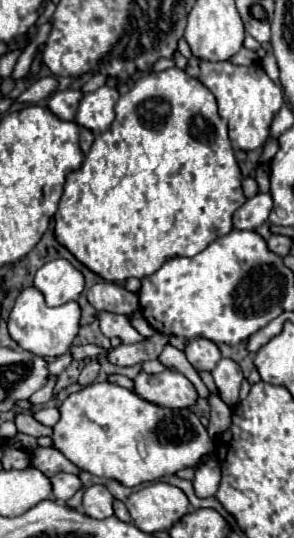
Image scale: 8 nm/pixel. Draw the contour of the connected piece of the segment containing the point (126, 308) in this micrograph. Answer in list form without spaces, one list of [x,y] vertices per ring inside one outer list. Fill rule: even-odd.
[[[97,283],[87,291],[89,303],[97,311],[113,311],[119,315],[131,317],[135,311],[139,311],[137,295],[129,293],[125,287],[117,283]]]

